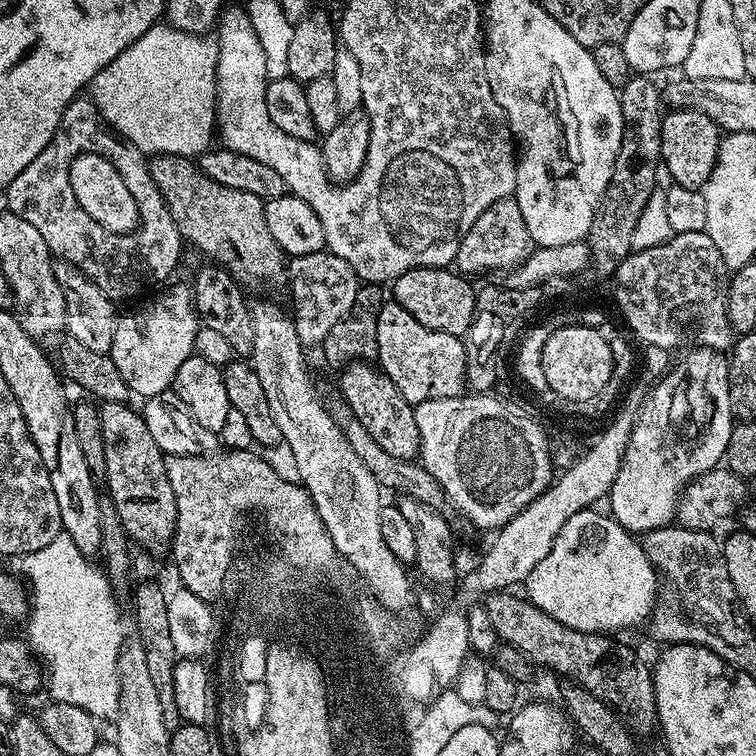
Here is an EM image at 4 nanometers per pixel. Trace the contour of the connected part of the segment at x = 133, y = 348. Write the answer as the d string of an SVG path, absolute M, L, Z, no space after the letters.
M187 285L176 286L126 316L121 315L116 321L109 356L129 391L141 398L159 397L167 391L175 383L178 367L193 355L199 327L199 316Z

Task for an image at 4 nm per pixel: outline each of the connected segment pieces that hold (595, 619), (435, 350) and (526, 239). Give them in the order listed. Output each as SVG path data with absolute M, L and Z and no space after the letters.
M587 508L562 530L558 530L558 538L554 538L554 546L538 566L528 575L526 581L527 599L543 612L551 612L552 617L562 622L567 628L579 632L597 634L616 634L619 628L632 628L635 624L643 625L651 617L652 607L656 605L656 589L658 581L652 564L646 558L643 543L633 533L628 532L611 515L604 516L600 510Z
M384 302L378 311L377 318L377 354L380 371L384 372L390 382L414 406L426 402L427 400L437 400L438 398L450 398L459 396L465 391L465 372L467 370L467 350L465 341L454 334L442 334L438 330L430 330L414 318L407 310L402 310L402 306L395 302Z
M515 198L494 202L482 214L478 214L478 222L466 230L460 239L455 267L469 277L477 278L483 272L500 272L503 268L515 270L527 262L532 255L534 245L530 238L530 230L526 230L526 218L522 218L522 210L518 210Z

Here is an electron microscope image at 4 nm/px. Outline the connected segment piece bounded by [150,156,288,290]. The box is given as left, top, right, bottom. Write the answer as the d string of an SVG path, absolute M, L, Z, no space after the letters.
M153 156L150 160L152 176L161 191L166 207L169 208L174 222L178 226L181 237L189 245L197 244L213 265L224 268L245 289L280 288L288 283L288 260L284 252L274 242L270 229L266 226L266 210L264 201L254 194L246 194L242 190L230 190L230 186L222 186L214 182L189 157L186 156Z

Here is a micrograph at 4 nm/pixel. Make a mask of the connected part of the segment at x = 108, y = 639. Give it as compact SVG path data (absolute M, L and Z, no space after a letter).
M61 534L54 538L54 542L49 542L46 546L42 546L42 550L34 550L28 556L23 557L24 564L23 575L26 577L27 587L30 589L30 607L26 613L26 621L28 620L28 636L27 643L30 645L31 651L38 657L41 665L46 669L46 689L52 695L51 699L57 704L69 704L70 706L78 706L82 710L86 710L91 716L96 717L97 721L111 721L120 714L120 686L118 660L119 652L122 650L126 641L124 635L124 620L120 617L120 604L115 600L114 591L111 582L108 580L105 569L99 563L93 562L89 557L80 553L78 546L74 546L74 538L70 538L67 534Z

